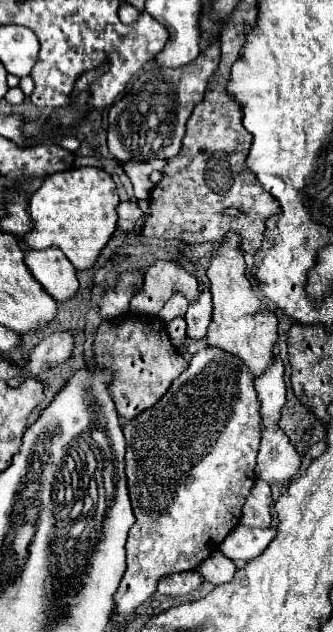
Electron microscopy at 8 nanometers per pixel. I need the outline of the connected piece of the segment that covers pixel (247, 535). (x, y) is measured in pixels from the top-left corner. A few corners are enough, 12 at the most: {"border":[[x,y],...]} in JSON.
{"border":[[238,524],[220,552],[230,560],[252,560],[272,542],[274,528]]}

